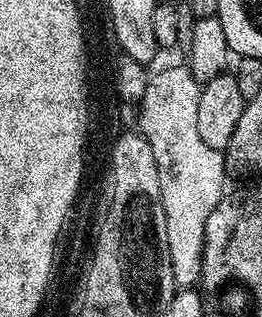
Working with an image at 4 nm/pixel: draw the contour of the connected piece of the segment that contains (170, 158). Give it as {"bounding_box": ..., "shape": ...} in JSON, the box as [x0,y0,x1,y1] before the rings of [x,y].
{"bounding_box":[138,66,228,290],"shape":[[[172,66],[158,71],[147,79],[147,88],[142,92],[140,103],[138,105],[138,124],[143,138],[148,142],[148,146],[152,146],[152,154],[158,163],[158,173],[160,174],[160,198],[164,206],[164,226],[168,230],[168,240],[172,240],[172,246],[168,246],[168,254],[172,258],[172,278],[175,285],[182,290],[190,290],[195,287],[202,279],[202,255],[204,254],[204,226],[208,226],[208,217],[212,215],[212,210],[216,210],[216,206],[222,201],[224,193],[227,191],[226,172],[228,173],[228,165],[223,150],[212,150],[212,146],[207,146],[200,139],[200,133],[196,131],[196,106],[200,106],[200,94],[202,93],[202,84],[191,74],[189,67]]]}

